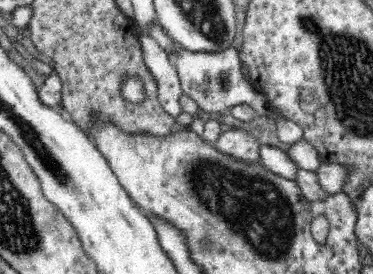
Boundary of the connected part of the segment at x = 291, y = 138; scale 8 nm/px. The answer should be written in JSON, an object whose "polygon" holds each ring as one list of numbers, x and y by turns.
{"polygon":[[234,45,216,52,192,52,182,48,176,54,172,54,171,59,176,67,183,93,198,103,205,116,226,113,236,104,248,104,253,108,256,116,275,120,280,141,292,144,304,139,302,128,287,118,278,117,269,106,266,95,258,93,251,85,251,81,243,77,240,55]]}

